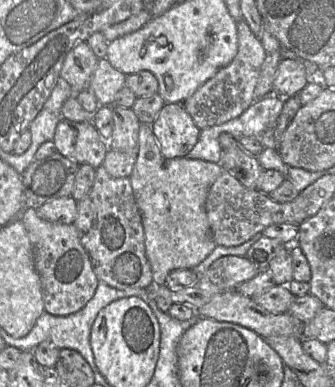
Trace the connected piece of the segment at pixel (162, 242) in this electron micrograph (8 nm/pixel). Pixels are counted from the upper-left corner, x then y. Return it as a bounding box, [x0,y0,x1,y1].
[130,124,222,285]

